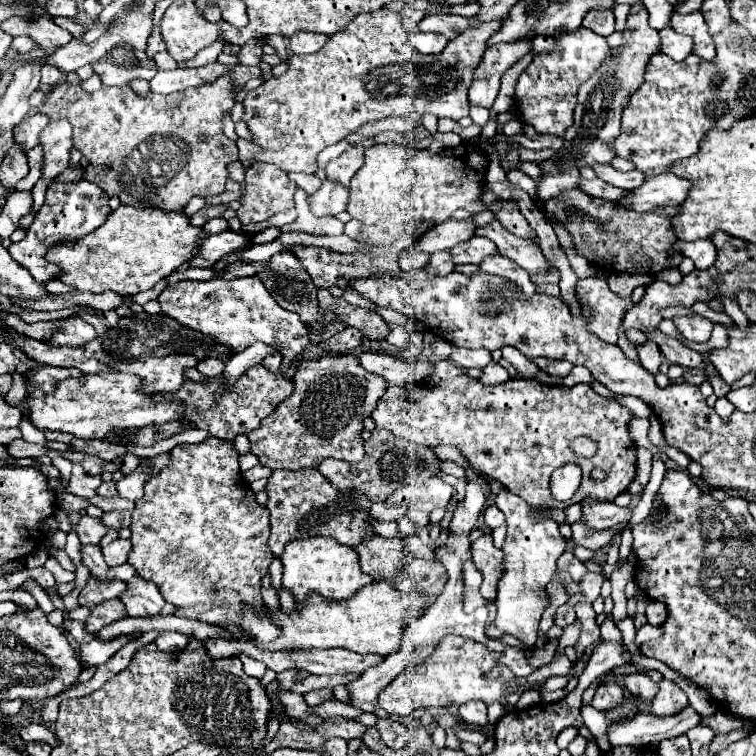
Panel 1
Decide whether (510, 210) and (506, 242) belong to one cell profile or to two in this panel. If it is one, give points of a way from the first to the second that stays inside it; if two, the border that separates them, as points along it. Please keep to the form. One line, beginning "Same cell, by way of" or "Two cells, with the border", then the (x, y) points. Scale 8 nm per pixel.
Two cells, with the border (496, 218), (503, 224), (503, 227), (506, 227), (511, 233), (513, 233), (513, 235), (516, 235), (517, 237), (523, 239), (535, 239)

